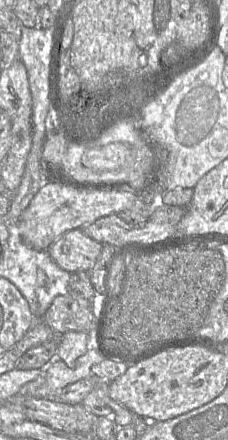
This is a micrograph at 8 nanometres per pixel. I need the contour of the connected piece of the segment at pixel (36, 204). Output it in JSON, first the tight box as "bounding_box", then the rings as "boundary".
{"bounding_box":[18,180,141,251],"boundary":[[[45,180],[28,207],[18,217],[18,233],[29,247],[39,251],[48,250],[67,231],[82,229],[83,226],[110,214],[119,214],[140,198],[141,196],[128,190],[77,189]]]}

